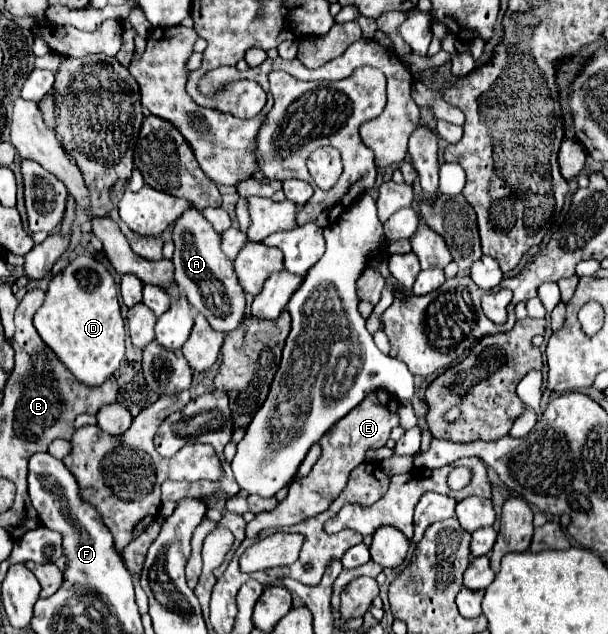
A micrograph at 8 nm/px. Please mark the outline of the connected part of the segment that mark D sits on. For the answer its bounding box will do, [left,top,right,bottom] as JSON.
[34,255,124,387]

